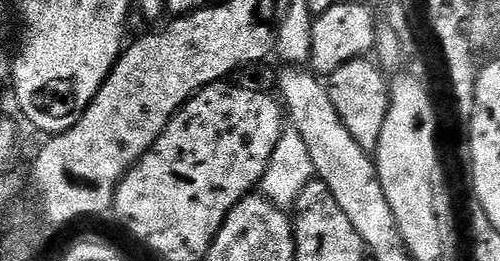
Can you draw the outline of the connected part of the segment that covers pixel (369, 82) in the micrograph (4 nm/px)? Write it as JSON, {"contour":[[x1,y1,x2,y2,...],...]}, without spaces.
{"contour":[[367,56,348,62,340,61,338,65,325,78,329,100,333,100,333,108,337,108,337,116,341,116,341,124,345,124,345,129,353,136,353,140,357,140,361,148,374,152,381,140,381,128,385,128,385,116,391,103,388,75]]}

